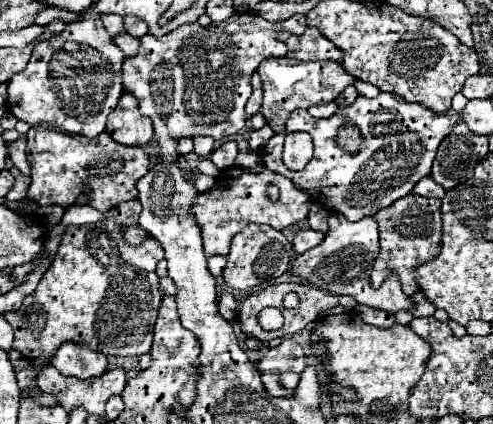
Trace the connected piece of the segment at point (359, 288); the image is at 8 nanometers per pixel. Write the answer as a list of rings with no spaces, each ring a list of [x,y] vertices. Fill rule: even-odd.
[[[330,212],[328,232],[326,232],[324,242],[314,246],[314,250],[308,250],[296,256],[290,262],[290,274],[330,294],[348,294],[358,304],[366,304],[366,306],[380,308],[386,312],[398,312],[398,310],[412,312],[416,308],[416,302],[408,298],[406,294],[388,294],[390,288],[374,290],[370,286],[370,270],[372,270],[374,258],[378,256],[378,250],[380,250],[378,248],[378,224],[374,222],[372,216],[362,218],[358,222],[350,222],[340,212]]]

